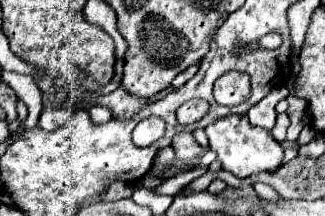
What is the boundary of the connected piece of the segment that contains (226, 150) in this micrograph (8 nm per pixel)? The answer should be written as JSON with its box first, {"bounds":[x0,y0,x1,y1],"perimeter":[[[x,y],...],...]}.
{"bounds":[207,115,283,177],"perimeter":[[[229,115],[223,119],[213,121],[207,129],[209,149],[217,153],[217,159],[221,161],[225,171],[231,171],[237,177],[249,177],[253,173],[269,171],[273,173],[283,159],[283,147],[271,137],[269,131],[261,127],[253,127],[247,119],[247,115]]]}

